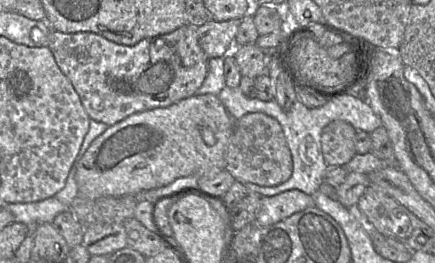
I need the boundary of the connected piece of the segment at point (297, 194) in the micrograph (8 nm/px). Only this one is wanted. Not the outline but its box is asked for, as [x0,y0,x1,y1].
[254,190,313,227]

